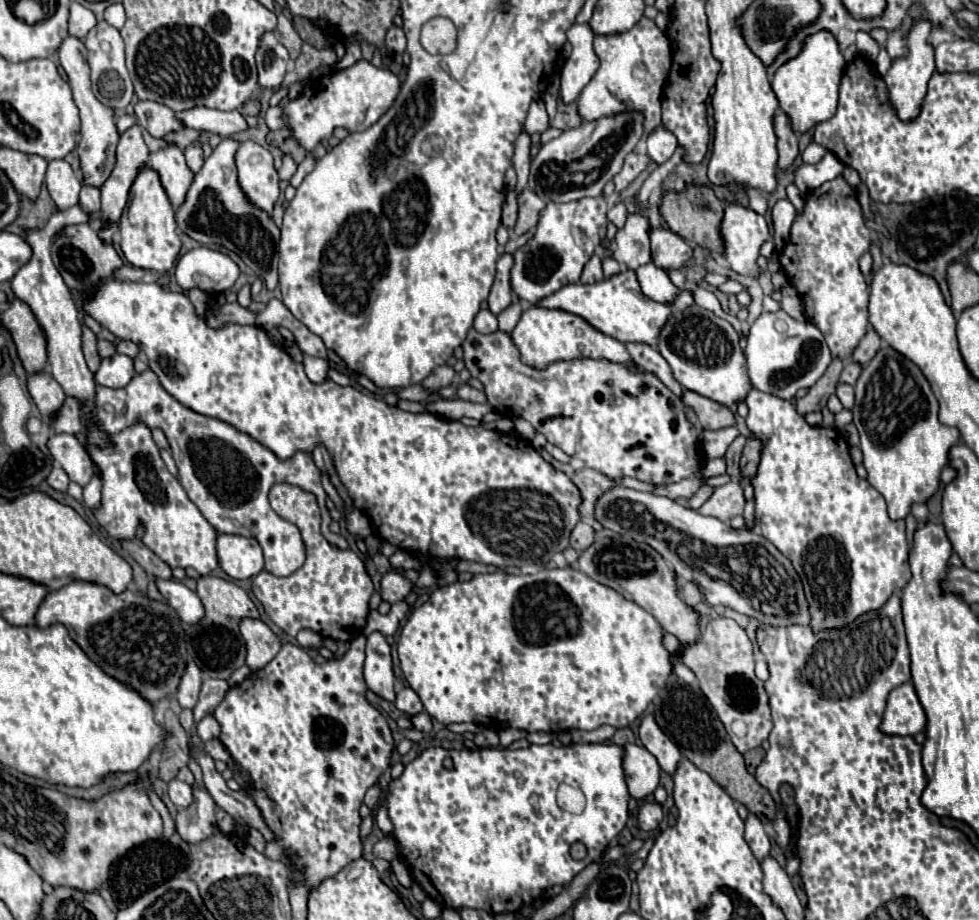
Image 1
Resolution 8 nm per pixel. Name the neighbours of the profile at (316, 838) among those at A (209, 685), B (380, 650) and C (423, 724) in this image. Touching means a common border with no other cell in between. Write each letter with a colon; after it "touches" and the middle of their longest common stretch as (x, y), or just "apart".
A: touches (220, 702)
B: touches (363, 666)
C: apart

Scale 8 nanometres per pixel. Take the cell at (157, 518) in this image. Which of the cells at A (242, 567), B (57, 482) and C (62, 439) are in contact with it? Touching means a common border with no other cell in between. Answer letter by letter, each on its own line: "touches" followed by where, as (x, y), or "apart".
A: touches (216, 549)
B: apart
C: touches (89, 454)

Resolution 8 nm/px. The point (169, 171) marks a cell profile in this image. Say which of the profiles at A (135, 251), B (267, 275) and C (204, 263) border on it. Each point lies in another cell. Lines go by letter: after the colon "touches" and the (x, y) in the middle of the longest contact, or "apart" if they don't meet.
A: touches (162, 185)
B: touches (186, 193)
C: apart

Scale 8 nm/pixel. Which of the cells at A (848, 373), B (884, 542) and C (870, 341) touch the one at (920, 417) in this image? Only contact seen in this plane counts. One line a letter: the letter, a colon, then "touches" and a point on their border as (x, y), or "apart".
A: touches (858, 376)
B: touches (884, 500)
C: touches (874, 355)

